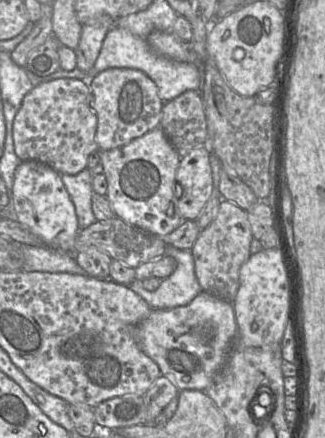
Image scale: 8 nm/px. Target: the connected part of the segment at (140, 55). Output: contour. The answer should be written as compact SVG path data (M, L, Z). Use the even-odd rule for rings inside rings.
M113 26L106 34L99 56L94 67L89 72L84 72L75 68L71 71L59 69L46 77L38 77L26 70L26 74L33 86L54 79L76 78L83 81L90 81L100 72L109 68L130 68L144 72L150 77L158 88L159 97L164 102L168 102L183 94L188 90L201 91L201 68L198 63L187 63L167 58L155 53L147 43L146 38L134 35L128 29Z

